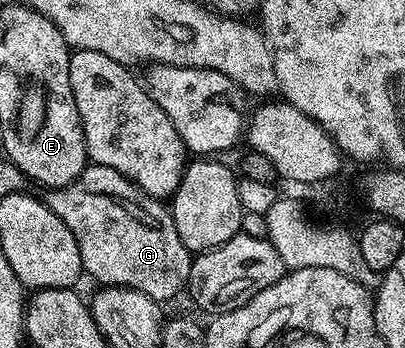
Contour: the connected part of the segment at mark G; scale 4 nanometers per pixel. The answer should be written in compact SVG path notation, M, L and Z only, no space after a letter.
M86 164L85 170L75 180L57 189L49 189L43 200L48 209L55 211L55 215L67 223L67 231L75 235L82 270L101 281L97 283L102 286L122 285L143 291L143 295L162 303L168 303L180 289L182 292L188 286L193 257L183 239L179 239L179 231L175 231L170 206L164 200L147 195L119 171L102 165Z

